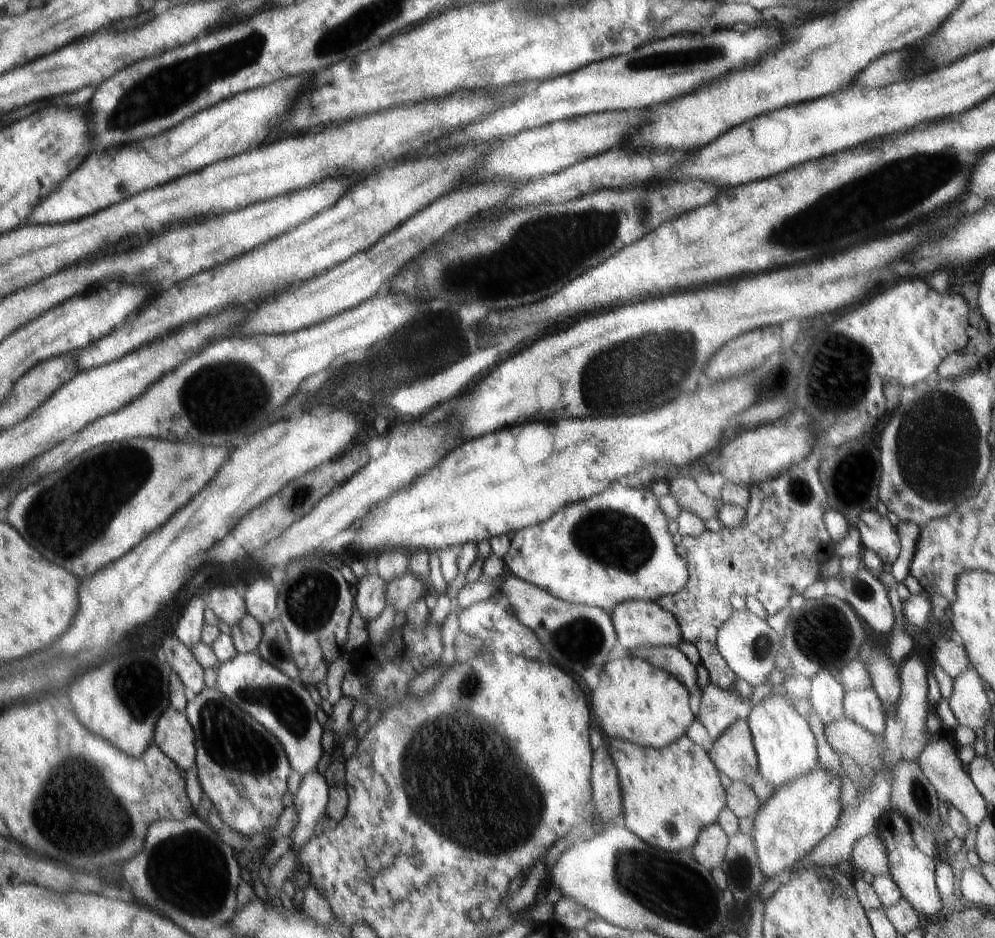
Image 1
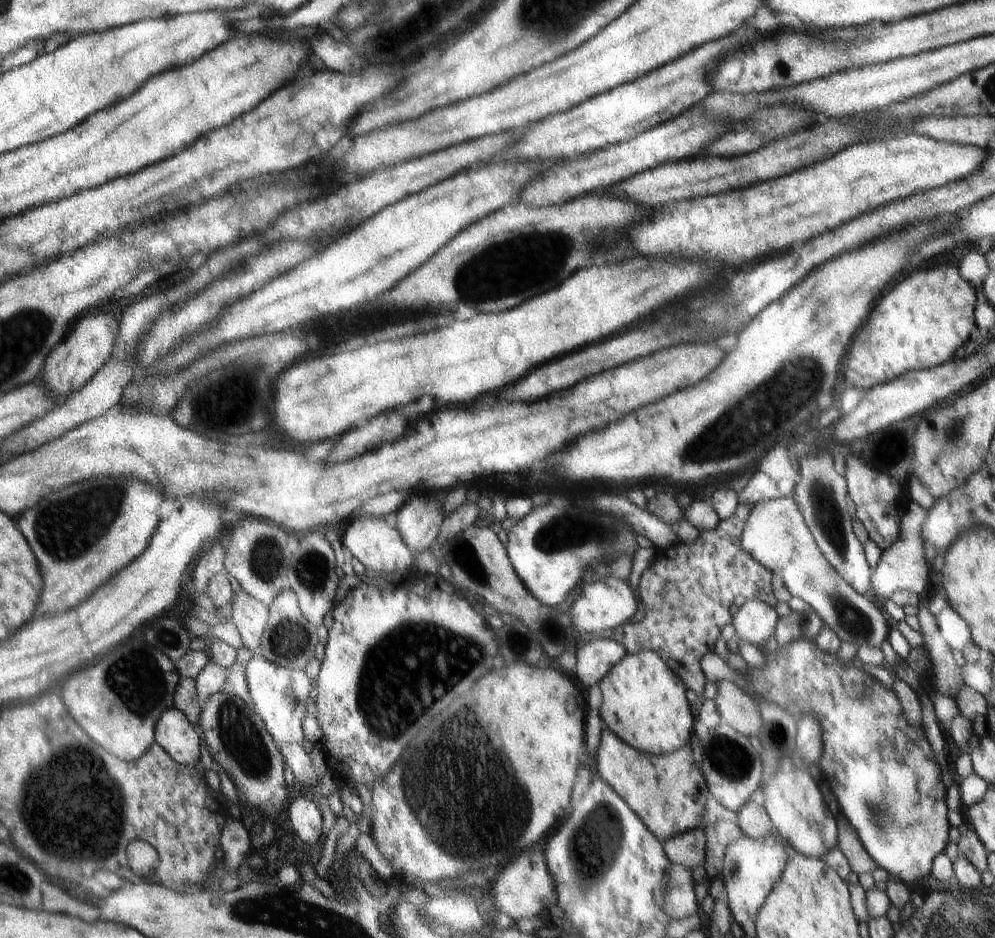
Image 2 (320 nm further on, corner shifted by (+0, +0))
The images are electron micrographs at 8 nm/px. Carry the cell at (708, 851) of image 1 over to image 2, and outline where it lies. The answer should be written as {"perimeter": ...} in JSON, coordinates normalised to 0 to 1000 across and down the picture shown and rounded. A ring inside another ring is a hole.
{"perimeter":[[[705,881],[666,896],[664,900],[674,920],[683,921],[695,930],[709,922],[710,898],[709,885]]]}

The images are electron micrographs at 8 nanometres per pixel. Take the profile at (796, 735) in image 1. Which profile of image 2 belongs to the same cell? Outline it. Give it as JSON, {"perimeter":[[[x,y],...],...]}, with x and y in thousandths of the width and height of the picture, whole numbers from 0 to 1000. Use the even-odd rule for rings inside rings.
{"perimeter":[[[794,808],[784,812],[784,817],[778,821],[778,827],[767,835],[761,851],[765,854],[783,891],[806,912],[824,916],[841,901],[840,874],[831,861],[821,834],[814,823],[796,819]]]}

